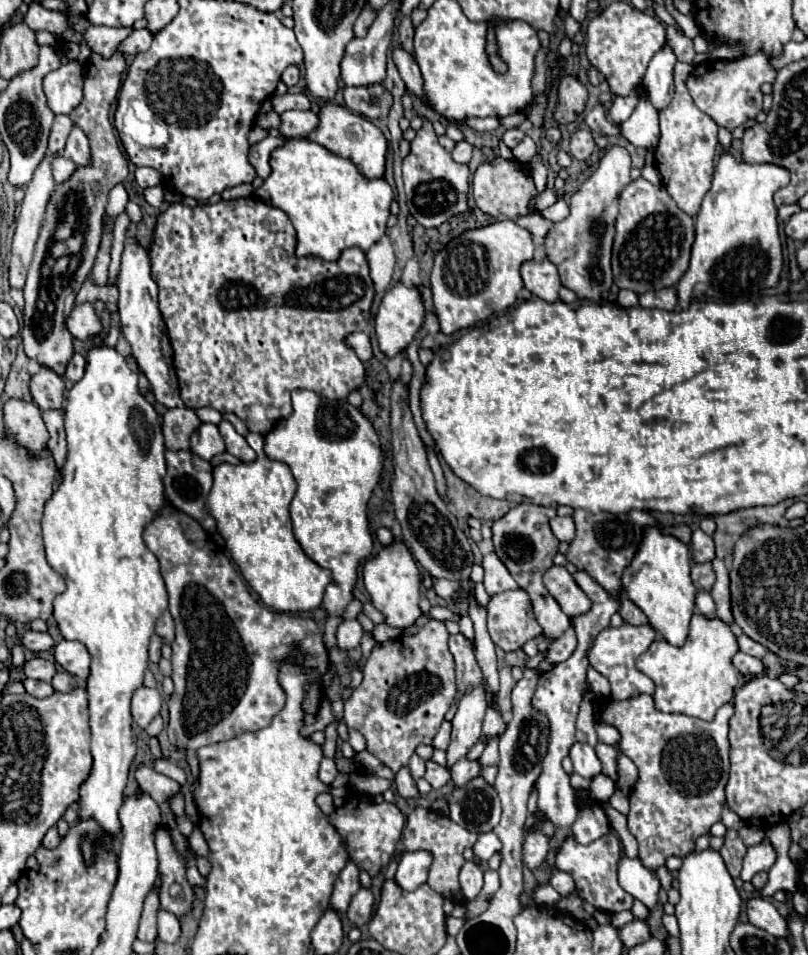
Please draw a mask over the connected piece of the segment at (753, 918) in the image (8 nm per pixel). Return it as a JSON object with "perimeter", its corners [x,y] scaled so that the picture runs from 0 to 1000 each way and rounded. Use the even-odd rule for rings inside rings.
{"perimeter":[[[934,938],[925,945],[925,961],[932,970],[939,970],[939,972],[949,974],[957,980],[964,980],[964,982],[976,980],[972,961],[967,961],[962,951],[942,938]]]}

